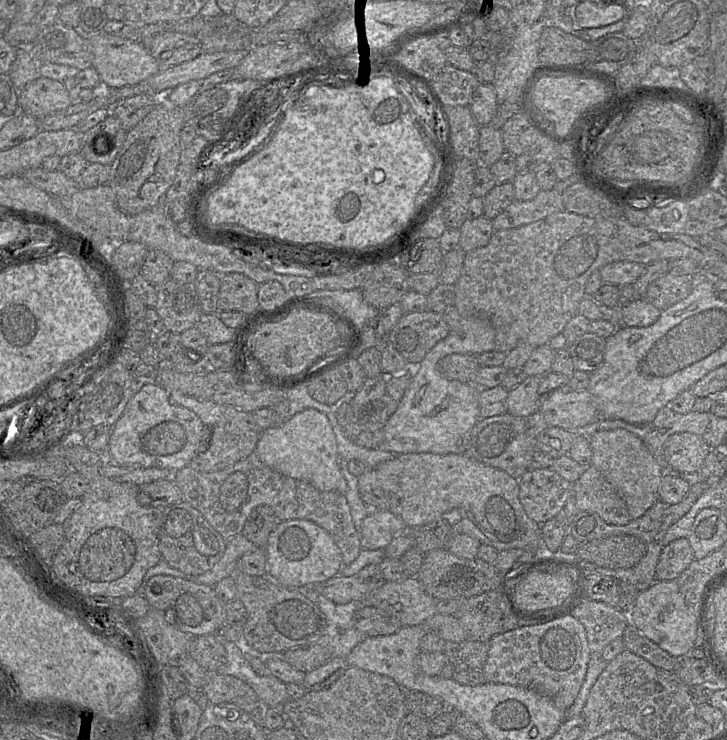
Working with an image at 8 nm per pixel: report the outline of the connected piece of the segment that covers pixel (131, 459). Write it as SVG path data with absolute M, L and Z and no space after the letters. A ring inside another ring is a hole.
M153 380L142 381L138 392L127 403L122 415L111 427L105 459L123 466L153 467L175 473L189 466L203 440L203 423L188 408L170 402L169 392Z

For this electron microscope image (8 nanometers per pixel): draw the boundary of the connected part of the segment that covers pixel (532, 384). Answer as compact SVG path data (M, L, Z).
M528 376L522 383L513 388L507 397L507 412L511 415L527 418L539 411L541 396L538 387L541 376Z

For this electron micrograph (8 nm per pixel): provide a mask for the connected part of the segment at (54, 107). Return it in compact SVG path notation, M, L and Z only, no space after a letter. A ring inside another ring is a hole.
M40 75L18 91L19 111L35 118L43 118L64 110L71 104L63 82Z

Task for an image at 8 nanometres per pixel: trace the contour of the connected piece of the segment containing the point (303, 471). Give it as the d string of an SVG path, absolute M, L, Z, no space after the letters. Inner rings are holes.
M314 408L296 413L280 427L263 430L254 452L263 464L282 475L308 482L320 491L334 491L344 495L347 492L347 483L339 468L339 454L333 428L328 417Z

